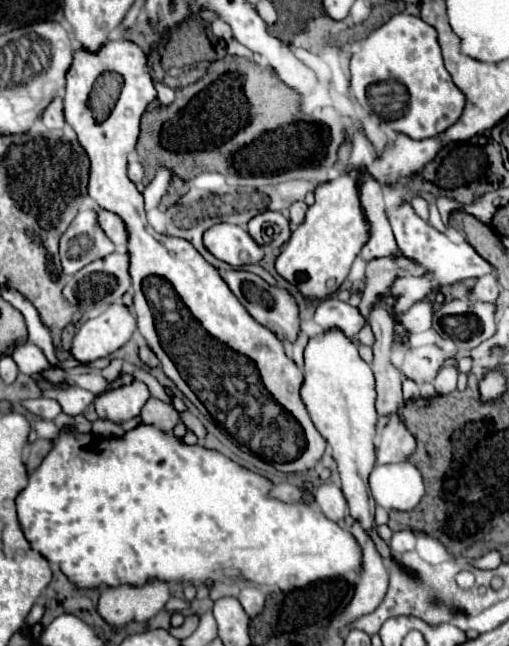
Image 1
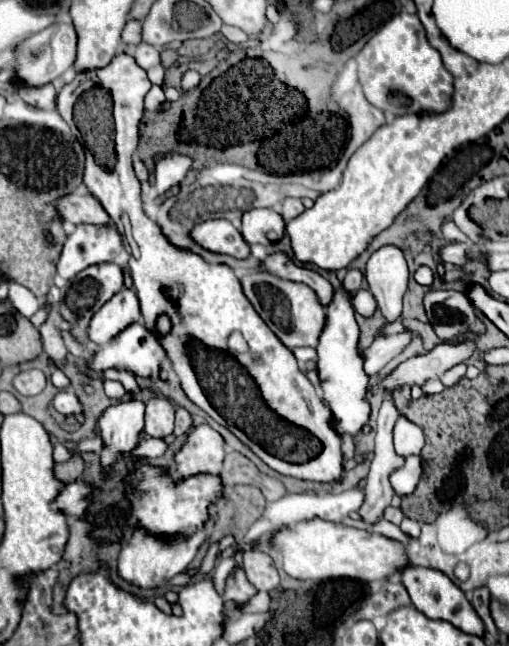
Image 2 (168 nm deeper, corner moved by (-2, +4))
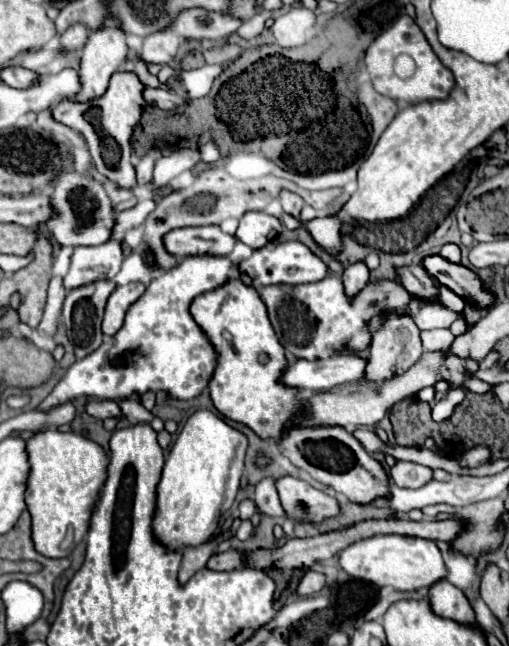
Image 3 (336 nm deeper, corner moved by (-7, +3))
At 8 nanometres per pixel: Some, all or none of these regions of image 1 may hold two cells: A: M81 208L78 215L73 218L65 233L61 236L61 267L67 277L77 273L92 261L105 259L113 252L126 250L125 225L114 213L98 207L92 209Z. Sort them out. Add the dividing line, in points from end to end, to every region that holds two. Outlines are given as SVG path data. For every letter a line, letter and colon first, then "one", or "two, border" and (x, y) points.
A: two, border (95, 207), (94, 217), (97, 225), (117, 250)

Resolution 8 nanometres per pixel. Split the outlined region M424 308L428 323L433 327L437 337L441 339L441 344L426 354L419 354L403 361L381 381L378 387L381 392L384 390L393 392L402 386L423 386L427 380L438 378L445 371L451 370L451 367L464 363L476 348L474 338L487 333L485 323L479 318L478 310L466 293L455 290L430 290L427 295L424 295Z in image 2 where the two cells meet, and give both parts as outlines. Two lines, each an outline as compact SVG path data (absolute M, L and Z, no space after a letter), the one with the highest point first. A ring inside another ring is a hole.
M428 291L424 295L424 308L428 323L442 342L455 343L464 336L480 337L487 333L479 312L460 291Z
M464 336L455 343L441 342L426 354L411 357L384 378L379 389L381 392L396 390L402 386L423 386L427 380L438 378L451 367L464 363L476 348L474 336Z

